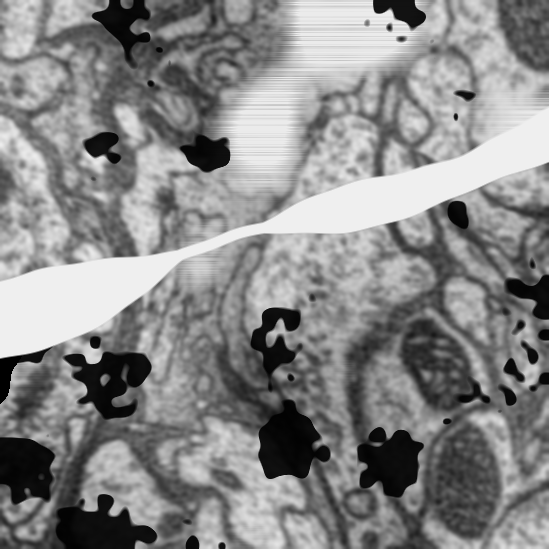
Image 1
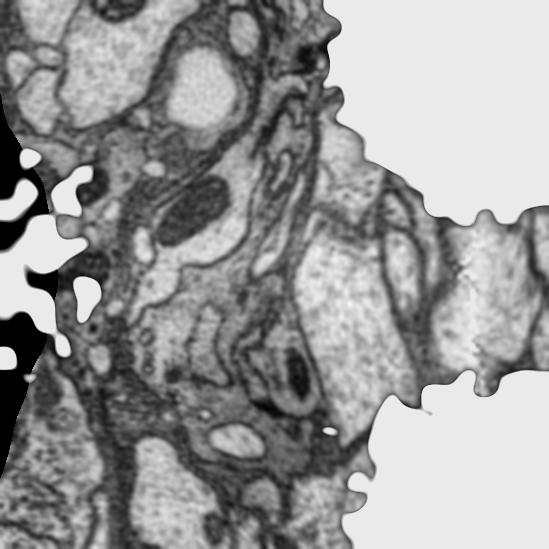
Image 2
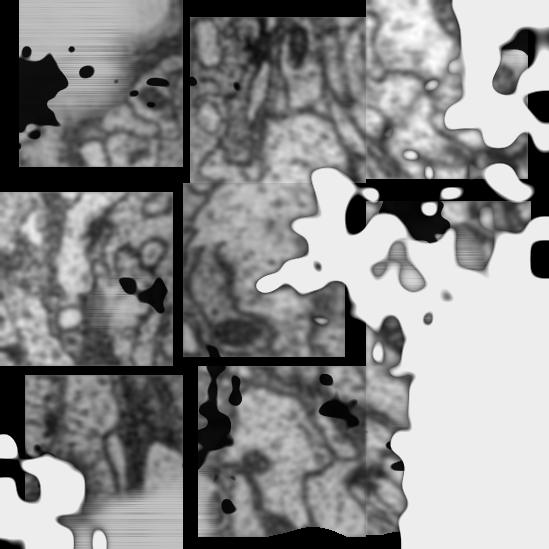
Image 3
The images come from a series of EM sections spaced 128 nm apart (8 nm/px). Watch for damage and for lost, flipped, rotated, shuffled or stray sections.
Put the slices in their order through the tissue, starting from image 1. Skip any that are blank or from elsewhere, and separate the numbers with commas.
1, 3, 2

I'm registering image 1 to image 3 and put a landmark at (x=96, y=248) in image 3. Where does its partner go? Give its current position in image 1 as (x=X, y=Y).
(x=174, y=205)

